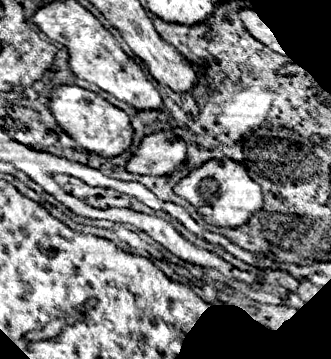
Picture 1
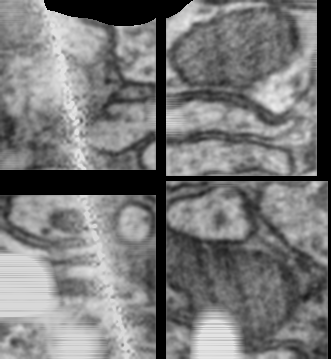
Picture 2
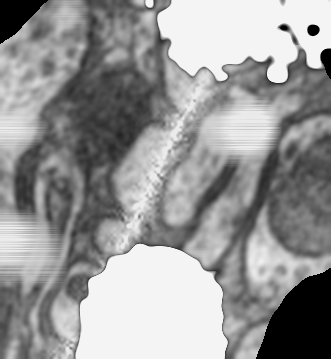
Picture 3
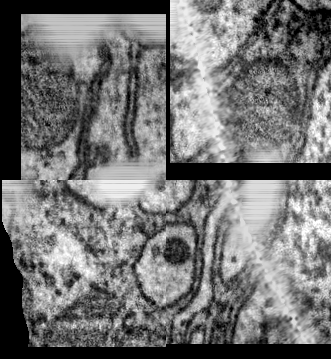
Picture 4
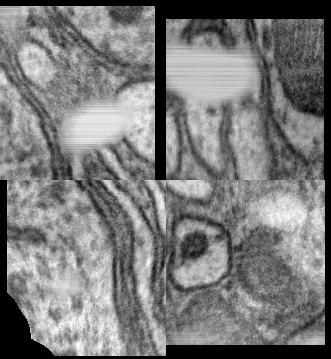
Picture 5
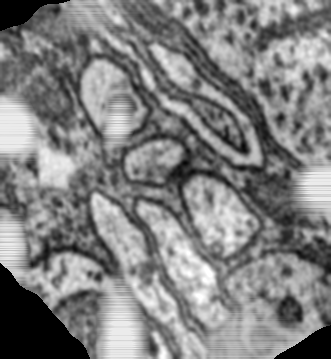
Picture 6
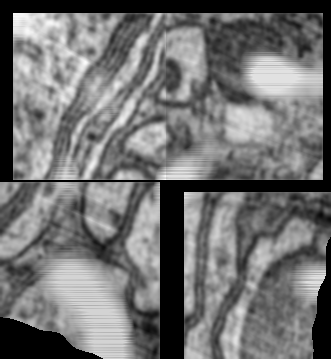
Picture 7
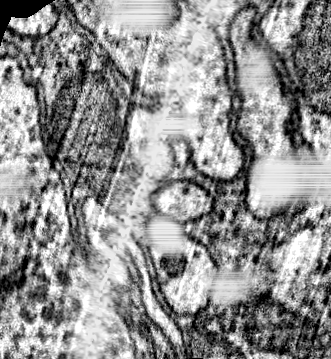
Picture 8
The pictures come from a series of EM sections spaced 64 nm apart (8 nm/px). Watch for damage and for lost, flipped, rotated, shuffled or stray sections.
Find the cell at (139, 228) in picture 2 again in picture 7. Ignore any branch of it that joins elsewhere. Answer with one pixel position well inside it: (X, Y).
(142, 142)

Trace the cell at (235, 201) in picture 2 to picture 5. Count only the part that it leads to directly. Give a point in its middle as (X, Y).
(146, 113)

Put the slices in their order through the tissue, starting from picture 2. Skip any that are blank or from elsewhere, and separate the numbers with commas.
2, 8, 4, 3, 6, 5, 1, 7

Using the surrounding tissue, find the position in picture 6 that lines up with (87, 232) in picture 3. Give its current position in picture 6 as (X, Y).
(175, 134)

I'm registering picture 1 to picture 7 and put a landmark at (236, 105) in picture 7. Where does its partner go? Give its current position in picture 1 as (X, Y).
(243, 133)

